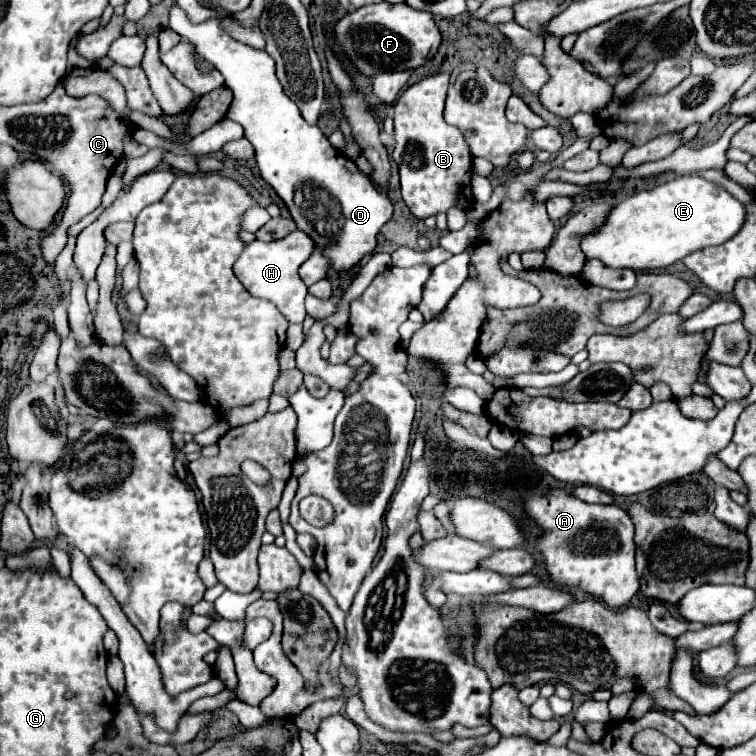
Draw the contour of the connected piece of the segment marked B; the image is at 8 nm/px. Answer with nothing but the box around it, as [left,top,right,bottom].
[393,73,471,219]

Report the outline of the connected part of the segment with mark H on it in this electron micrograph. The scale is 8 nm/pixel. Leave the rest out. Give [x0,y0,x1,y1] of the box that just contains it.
[233,231,315,323]

